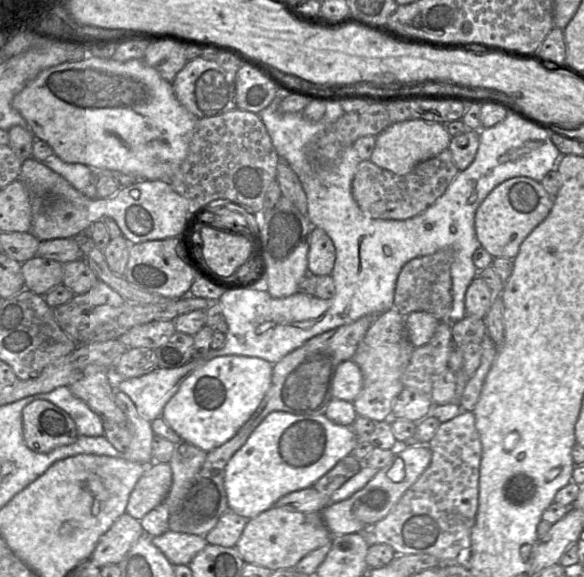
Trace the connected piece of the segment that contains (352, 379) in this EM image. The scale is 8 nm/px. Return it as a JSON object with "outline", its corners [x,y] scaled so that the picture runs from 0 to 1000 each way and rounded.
{"outline":[[[592,624],[575,640],[568,690],[604,697],[622,674],[622,650],[604,624]]]}

